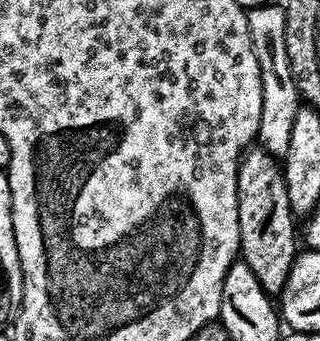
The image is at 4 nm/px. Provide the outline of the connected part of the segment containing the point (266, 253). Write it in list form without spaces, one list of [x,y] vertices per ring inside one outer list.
[[[250,148],[238,163],[238,219],[240,220],[241,261],[252,268],[260,288],[271,296],[281,295],[288,280],[300,242],[294,239],[296,215],[290,211],[288,188],[282,175],[282,167],[275,155],[263,148]]]

